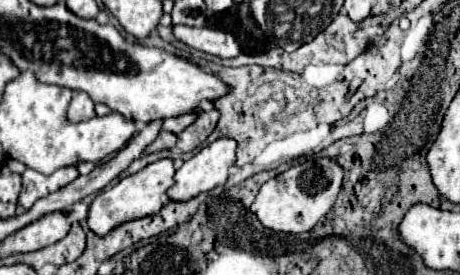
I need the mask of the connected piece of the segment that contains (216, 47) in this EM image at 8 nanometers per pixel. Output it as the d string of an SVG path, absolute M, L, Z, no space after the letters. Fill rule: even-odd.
M176 25L174 35L204 53L222 57L222 59L232 59L240 55L240 43L238 39L222 29L212 29L212 27L188 27L188 25Z

